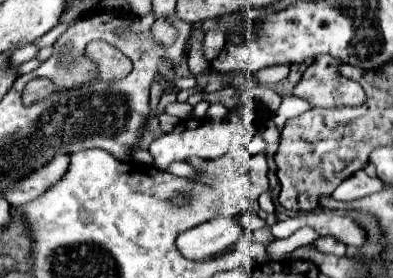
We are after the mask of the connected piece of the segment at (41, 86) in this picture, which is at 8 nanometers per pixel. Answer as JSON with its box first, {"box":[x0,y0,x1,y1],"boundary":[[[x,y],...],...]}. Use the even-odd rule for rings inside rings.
{"box":[23,78,51,106],"boundary":[[[35,78],[31,82],[27,82],[27,86],[23,88],[23,104],[29,106],[41,98],[45,98],[51,92],[51,80],[49,78]]]}

